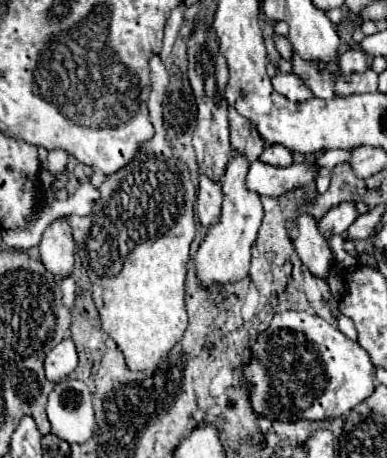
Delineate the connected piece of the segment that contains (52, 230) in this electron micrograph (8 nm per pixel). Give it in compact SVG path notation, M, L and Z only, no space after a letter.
M60 217L42 235L40 261L56 279L64 279L74 271L74 253L76 243L72 239L72 229L68 221Z

